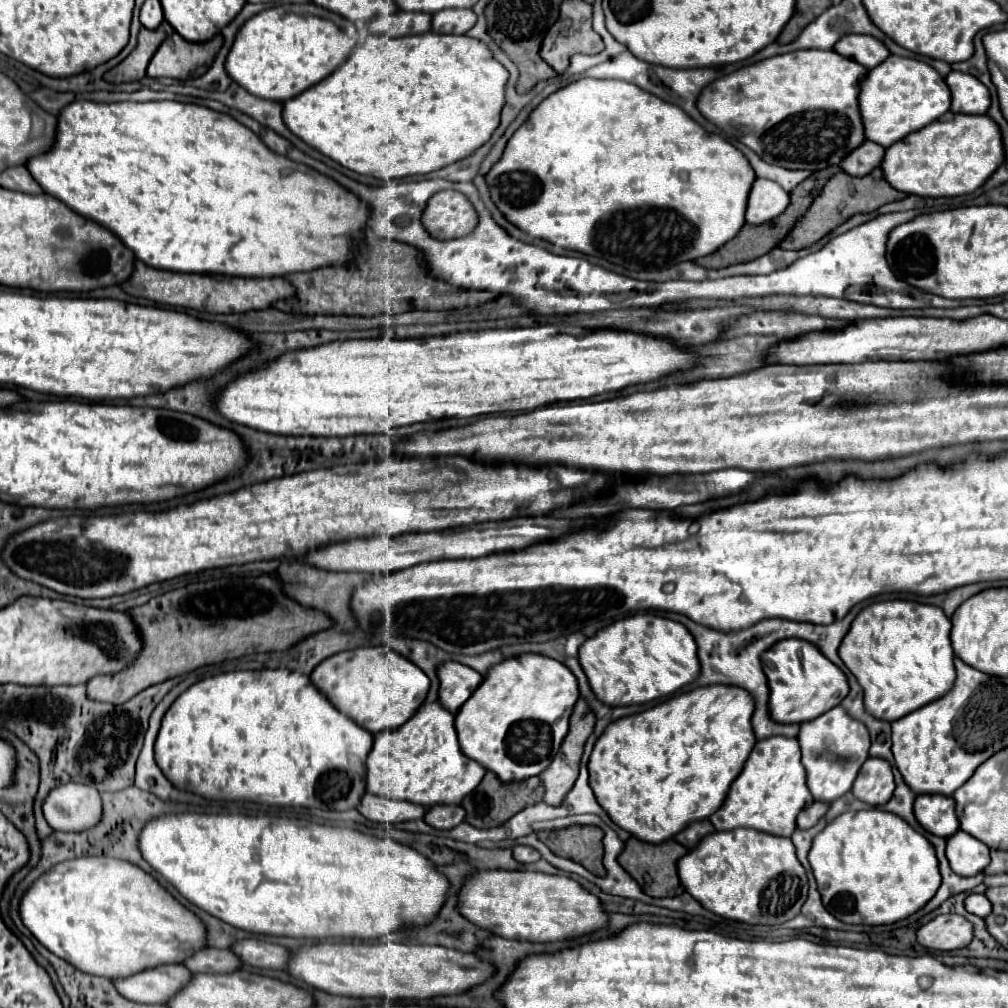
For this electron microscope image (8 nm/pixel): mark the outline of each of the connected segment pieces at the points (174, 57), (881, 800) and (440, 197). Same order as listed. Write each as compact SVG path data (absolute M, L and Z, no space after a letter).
M172 33L158 47L152 63L148 65L148 77L172 77L172 79L190 79L204 75L216 53L222 47L222 35L216 35L204 43L190 43L178 33Z
M868 757L852 785L854 797L868 805L884 805L894 791L892 767L886 759Z
M440 191L428 199L424 227L436 239L458 239L474 231L478 213L460 191Z

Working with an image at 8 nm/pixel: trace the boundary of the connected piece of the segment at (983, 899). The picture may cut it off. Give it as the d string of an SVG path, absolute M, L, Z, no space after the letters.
M968 895L966 897L966 911L974 913L978 917L988 917L992 913L992 903L986 895Z

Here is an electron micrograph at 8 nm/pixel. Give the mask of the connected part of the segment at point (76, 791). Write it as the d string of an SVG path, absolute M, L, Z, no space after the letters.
M66 783L50 791L44 817L56 831L86 831L102 819L102 797L94 787Z

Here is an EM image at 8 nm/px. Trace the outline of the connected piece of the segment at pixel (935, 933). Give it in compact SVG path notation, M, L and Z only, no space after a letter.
M956 913L934 917L930 923L918 929L920 945L936 951L954 951L966 947L974 939L972 923Z

